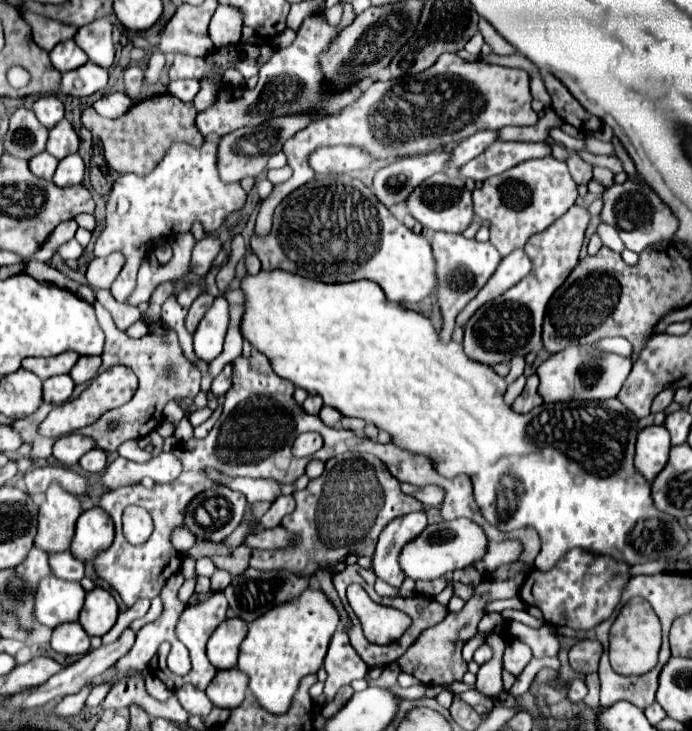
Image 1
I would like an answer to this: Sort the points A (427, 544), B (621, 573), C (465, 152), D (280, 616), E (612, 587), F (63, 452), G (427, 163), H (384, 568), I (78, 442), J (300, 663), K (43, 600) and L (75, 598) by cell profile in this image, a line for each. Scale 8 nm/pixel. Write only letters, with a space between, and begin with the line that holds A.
A
B E
C
D J
F I
G
H
K L

